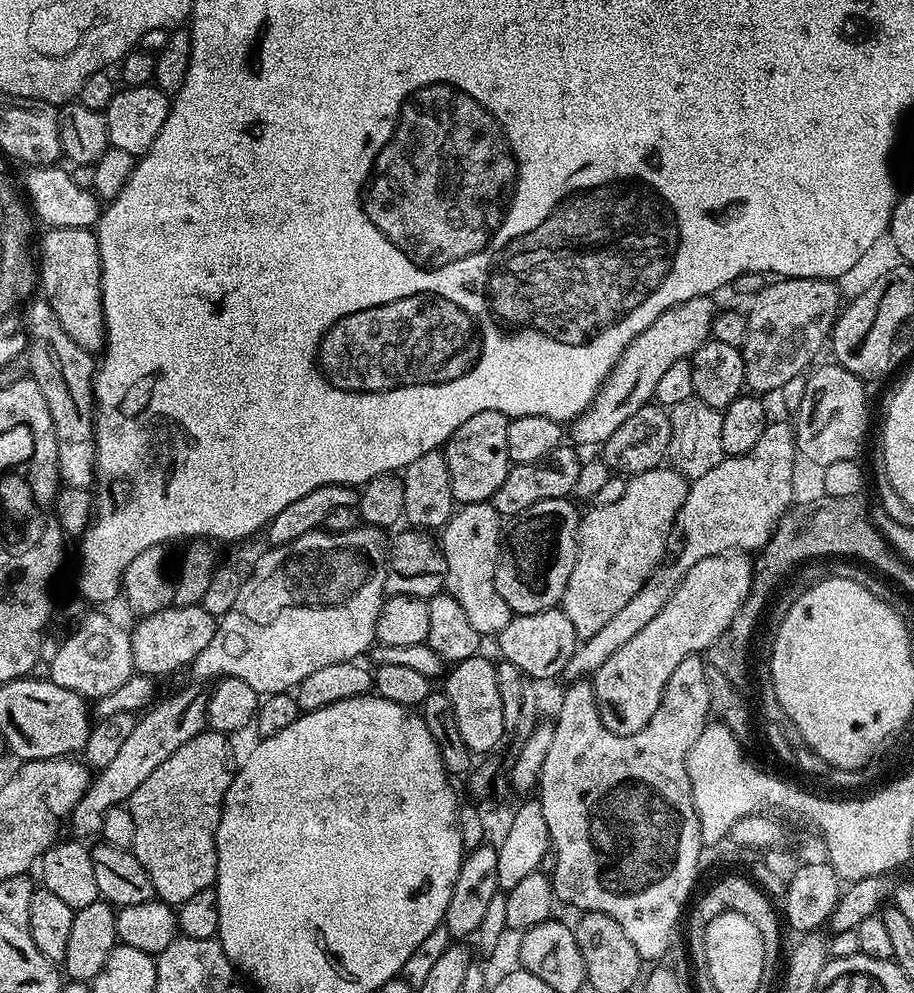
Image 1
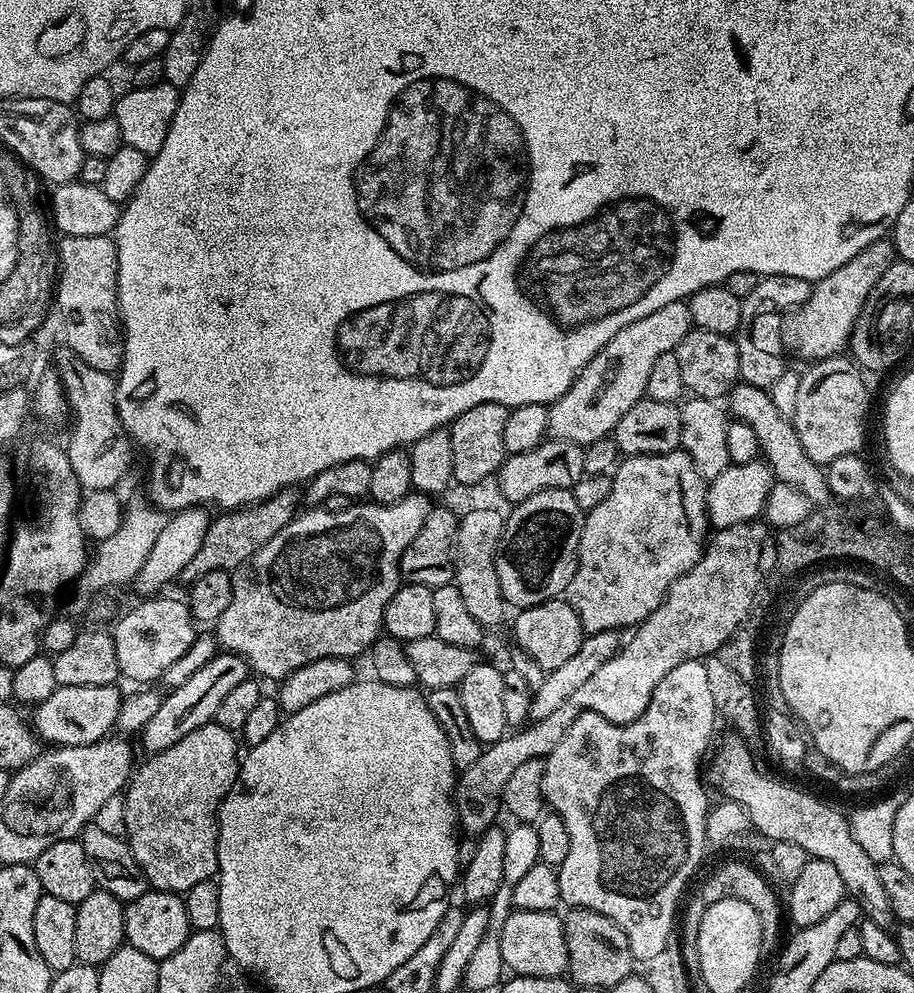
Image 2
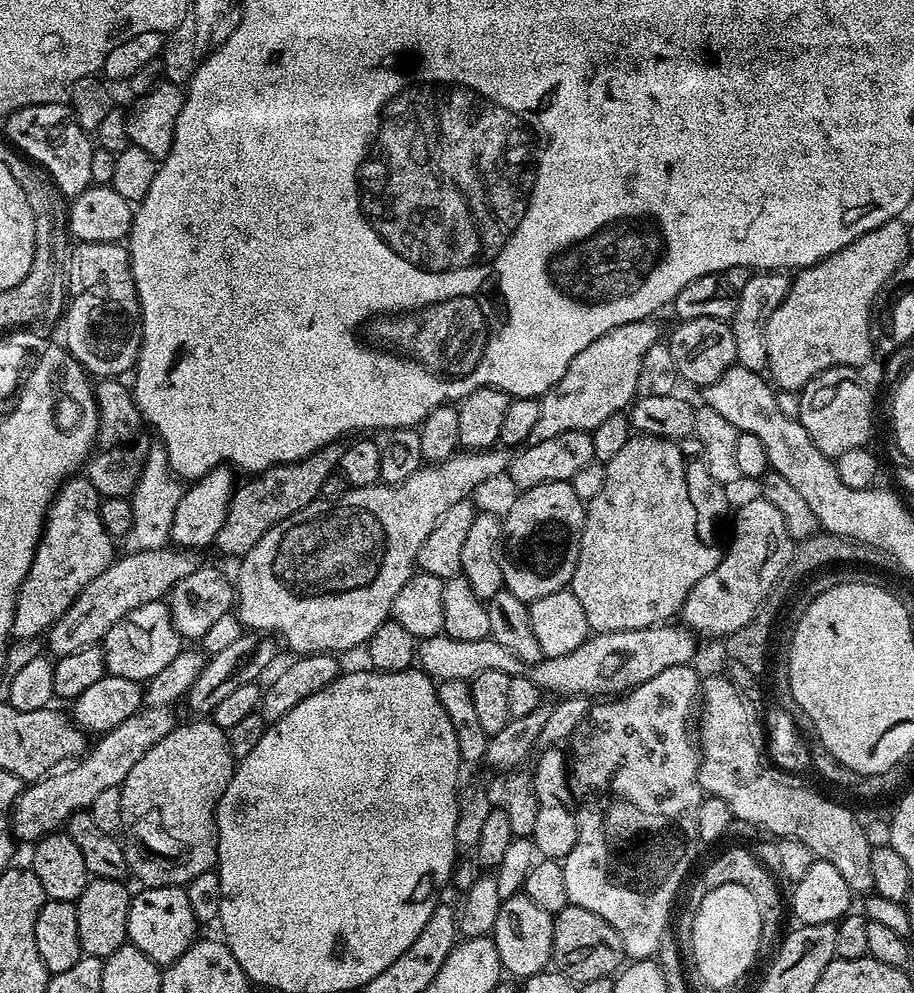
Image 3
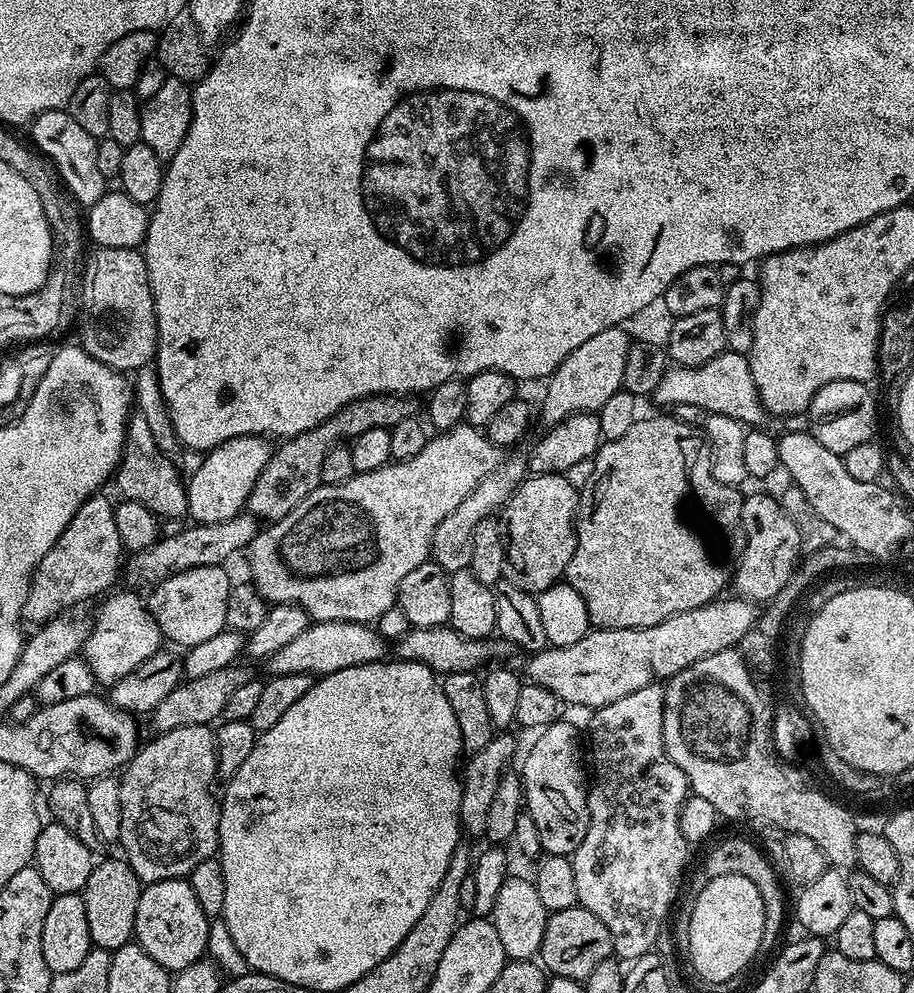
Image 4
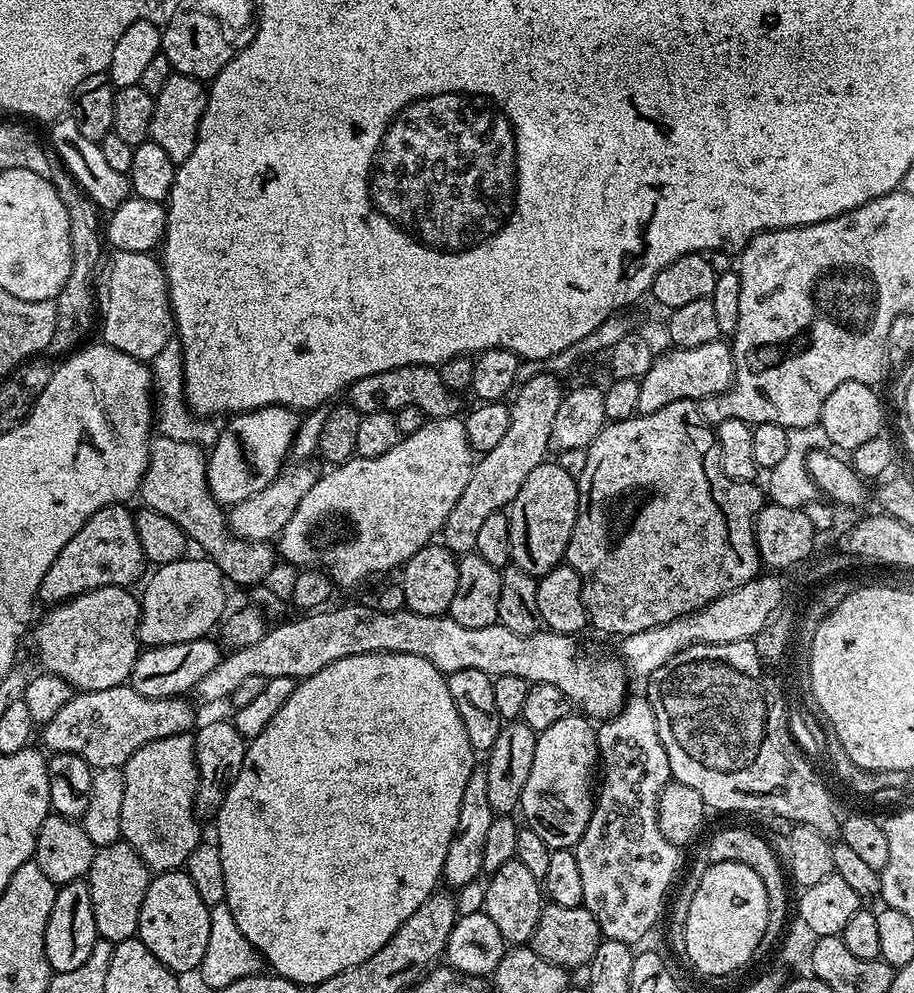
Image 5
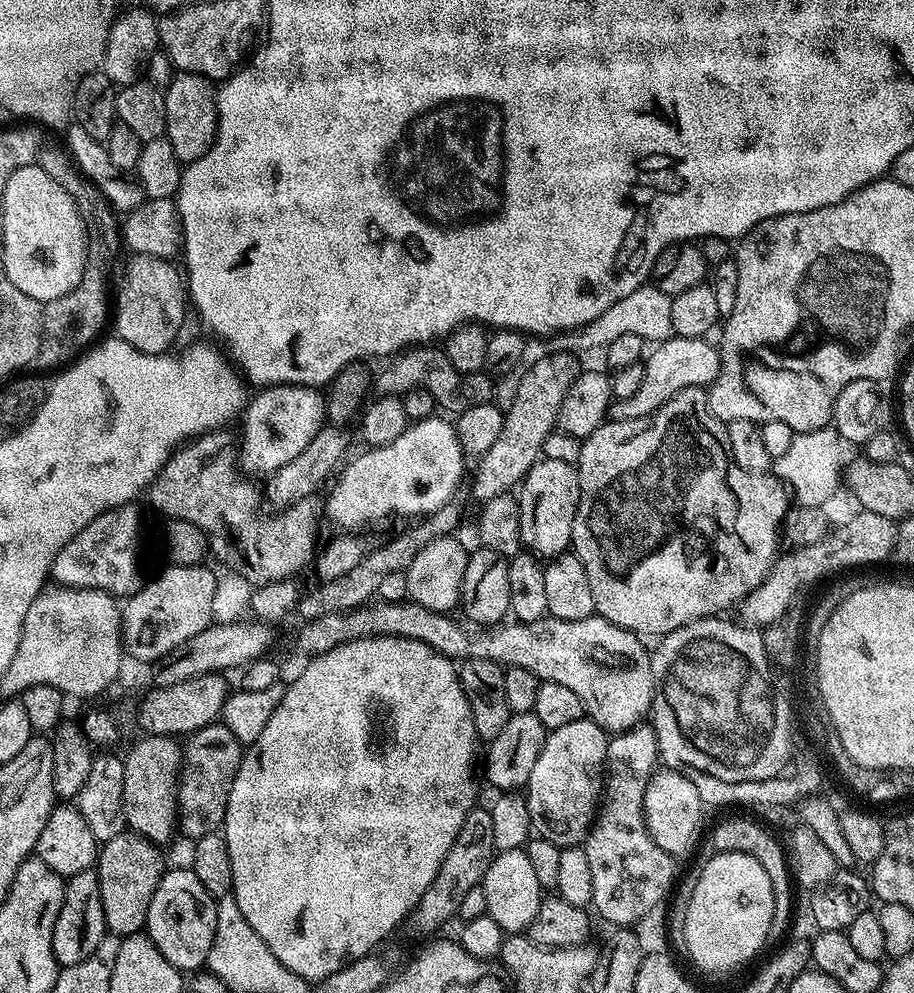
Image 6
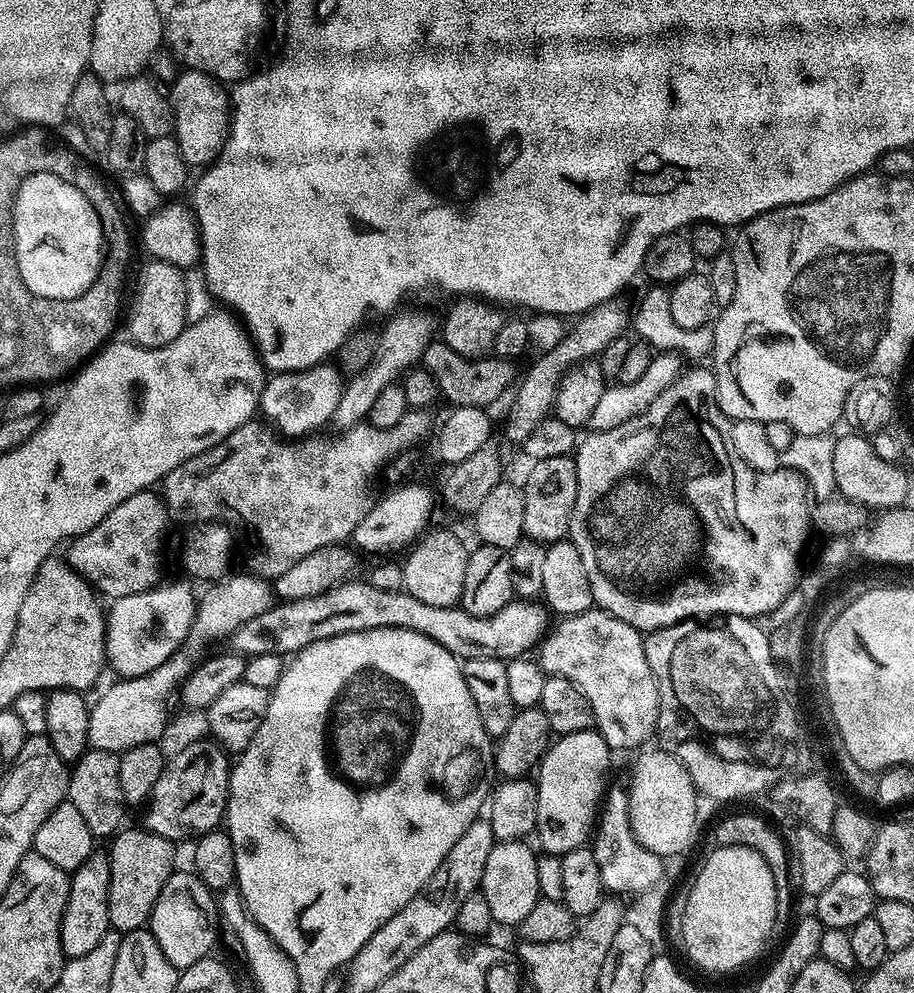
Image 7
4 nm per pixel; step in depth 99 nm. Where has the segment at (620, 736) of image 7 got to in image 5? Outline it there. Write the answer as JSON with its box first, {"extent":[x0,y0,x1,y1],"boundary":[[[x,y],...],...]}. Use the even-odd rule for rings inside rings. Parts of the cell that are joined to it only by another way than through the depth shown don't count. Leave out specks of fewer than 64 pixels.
{"extent":[195,603,630,722],"boundary":[[[371,603],[368,604],[344,604],[341,608],[330,609],[329,612],[316,610],[311,614],[297,615],[300,616],[297,620],[285,619],[274,626],[277,628],[269,627],[264,635],[258,638],[258,642],[229,651],[220,660],[218,666],[214,666],[214,670],[210,670],[210,674],[206,674],[206,678],[202,678],[202,682],[196,684],[195,695],[200,695],[208,704],[216,704],[219,700],[227,701],[231,698],[234,690],[238,690],[239,684],[246,678],[254,676],[263,676],[265,680],[283,676],[303,678],[318,674],[318,670],[330,666],[330,662],[338,662],[338,658],[348,658],[350,654],[401,652],[402,654],[418,654],[418,658],[426,658],[426,662],[430,662],[439,672],[445,674],[458,670],[482,670],[487,676],[493,678],[514,674],[514,678],[522,678],[533,684],[558,686],[558,690],[562,690],[562,694],[566,694],[583,715],[596,722],[603,722],[612,716],[617,716],[629,699],[630,673],[625,668],[624,661],[615,655],[594,657],[588,652],[583,652],[579,642],[576,641],[579,639],[575,635],[567,636],[561,632],[541,630],[529,636],[523,636],[514,634],[514,630],[506,630],[506,626],[502,626],[499,622],[490,626],[471,628],[462,626],[462,622],[454,622],[454,618],[447,614],[431,616],[407,610],[384,612]]]}

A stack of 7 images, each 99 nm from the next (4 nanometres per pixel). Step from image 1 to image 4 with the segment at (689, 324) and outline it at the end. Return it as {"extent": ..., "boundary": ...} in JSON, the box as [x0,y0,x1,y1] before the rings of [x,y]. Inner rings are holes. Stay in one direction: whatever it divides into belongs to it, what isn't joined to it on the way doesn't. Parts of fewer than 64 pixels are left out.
{"extent":[544,326,629,424],"boundary":[[[620,326],[601,330],[599,334],[594,334],[594,338],[586,338],[586,342],[582,342],[582,346],[578,346],[578,350],[571,352],[553,370],[552,375],[547,377],[546,385],[548,384],[548,389],[544,392],[545,398],[552,400],[552,417],[550,418],[552,424],[562,422],[579,412],[599,413],[603,404],[613,394],[623,389],[624,379],[622,378],[622,370],[626,370],[626,354],[628,353],[629,343],[629,336]]]}

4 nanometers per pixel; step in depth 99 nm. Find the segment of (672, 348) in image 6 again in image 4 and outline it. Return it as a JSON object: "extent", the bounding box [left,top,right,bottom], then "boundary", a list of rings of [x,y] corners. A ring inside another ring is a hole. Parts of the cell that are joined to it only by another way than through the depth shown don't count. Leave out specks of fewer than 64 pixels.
{"extent":[654,350,766,426],"boundary":[[[731,350],[710,358],[702,366],[670,366],[658,382],[654,400],[671,406],[698,406],[704,414],[726,414],[726,418],[734,418],[745,426],[760,426],[766,419],[760,395],[754,386],[754,374],[750,374],[748,356]]]}

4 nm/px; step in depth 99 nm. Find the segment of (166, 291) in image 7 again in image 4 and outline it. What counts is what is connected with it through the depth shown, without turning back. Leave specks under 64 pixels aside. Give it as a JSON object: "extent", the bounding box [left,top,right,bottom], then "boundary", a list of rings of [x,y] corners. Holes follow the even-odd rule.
{"extent":[79,248,157,374],"boundary":[[[96,248],[93,253],[90,260],[92,258],[96,265],[84,284],[84,301],[80,304],[79,347],[107,368],[114,368],[121,374],[135,373],[137,369],[153,363],[157,349],[154,294],[150,290],[143,251],[140,248]]]}

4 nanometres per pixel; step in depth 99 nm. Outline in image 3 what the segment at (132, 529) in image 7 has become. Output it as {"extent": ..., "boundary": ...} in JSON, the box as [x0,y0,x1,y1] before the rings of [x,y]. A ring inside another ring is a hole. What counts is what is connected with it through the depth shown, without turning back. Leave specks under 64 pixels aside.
{"extent":[11,474,114,641],"boundary":[[[84,474],[65,480],[56,491],[52,503],[48,505],[48,514],[28,576],[16,593],[16,613],[11,634],[13,641],[43,637],[46,630],[62,618],[80,591],[112,564],[114,538],[106,526],[102,526],[101,499],[100,492],[94,490]]]}

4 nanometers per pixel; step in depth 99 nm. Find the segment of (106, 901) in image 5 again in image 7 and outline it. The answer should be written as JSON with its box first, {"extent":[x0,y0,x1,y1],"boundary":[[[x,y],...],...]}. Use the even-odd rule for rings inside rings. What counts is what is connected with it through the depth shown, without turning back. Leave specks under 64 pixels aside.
{"extent":[107,826,177,934],"boundary":[[[143,826],[127,828],[111,837],[112,848],[107,849],[110,862],[108,913],[111,927],[121,934],[145,927],[151,921],[154,902],[158,902],[162,886],[166,886],[177,867],[177,845],[173,841],[162,838]]]}

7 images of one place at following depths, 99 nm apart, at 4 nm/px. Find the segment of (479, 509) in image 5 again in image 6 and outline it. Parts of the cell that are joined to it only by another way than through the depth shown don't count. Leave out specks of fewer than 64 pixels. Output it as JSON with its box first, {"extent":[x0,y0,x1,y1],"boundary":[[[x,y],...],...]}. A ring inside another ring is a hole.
{"extent":[472,352,582,502],"boundary":[[[554,352],[539,359],[523,375],[515,391],[514,402],[510,410],[504,413],[502,434],[498,434],[494,446],[490,446],[490,450],[486,450],[479,461],[480,469],[472,484],[472,496],[476,502],[511,493],[536,463],[541,455],[542,442],[557,427],[558,410],[562,406],[562,398],[566,398],[566,390],[570,390],[570,386],[581,374],[582,365],[576,360],[579,360],[577,353]]]}

